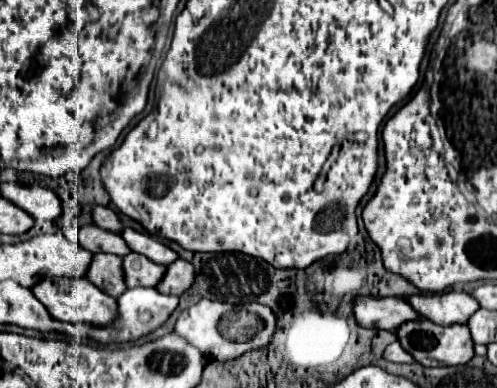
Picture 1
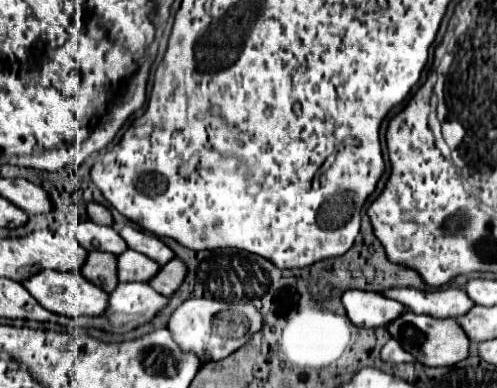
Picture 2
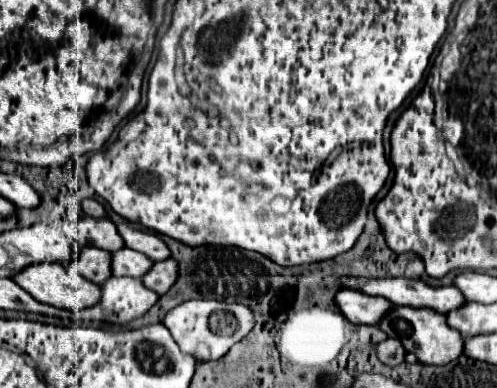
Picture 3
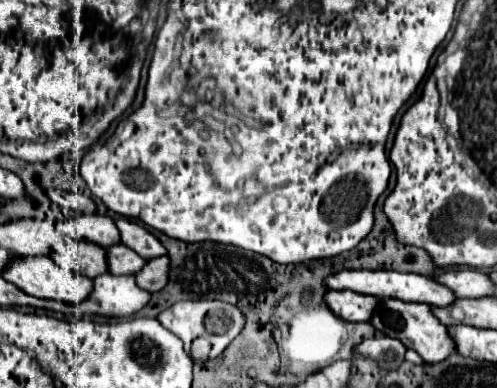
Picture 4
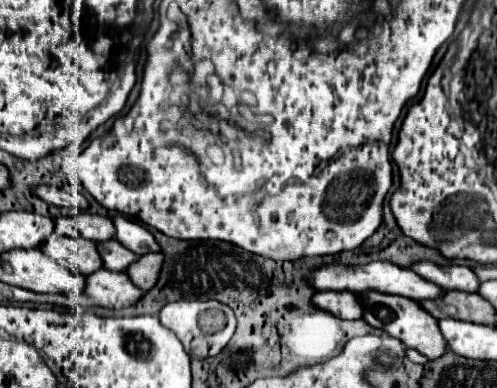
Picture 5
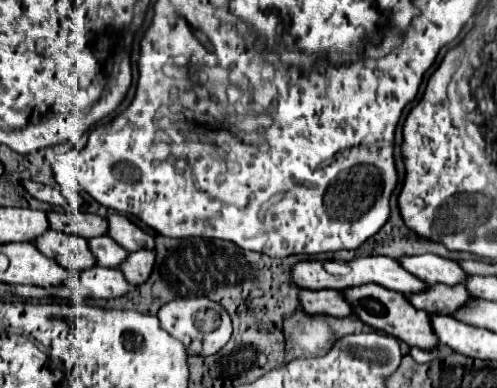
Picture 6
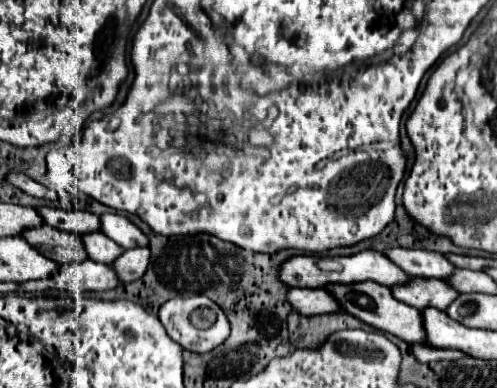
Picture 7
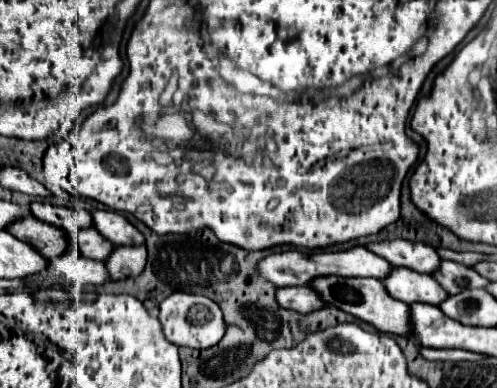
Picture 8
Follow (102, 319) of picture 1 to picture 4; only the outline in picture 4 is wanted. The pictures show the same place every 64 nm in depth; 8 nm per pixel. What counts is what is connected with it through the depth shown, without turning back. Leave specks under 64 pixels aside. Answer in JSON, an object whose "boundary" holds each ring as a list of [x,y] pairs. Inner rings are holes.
{"boundary":[[[34,256],[32,260],[12,264],[12,268],[4,272],[4,278],[30,296],[68,302],[74,306],[80,306],[94,290],[92,280],[86,276],[66,274],[54,264],[54,260],[44,256]]]}

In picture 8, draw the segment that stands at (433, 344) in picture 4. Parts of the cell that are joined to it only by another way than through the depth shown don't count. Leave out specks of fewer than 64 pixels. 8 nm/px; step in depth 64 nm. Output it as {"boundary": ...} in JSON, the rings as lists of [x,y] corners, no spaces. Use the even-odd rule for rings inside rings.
{"boundary":[[[324,276],[324,278],[316,278],[310,284],[322,298],[324,302],[328,302],[330,306],[336,306],[348,314],[352,314],[354,318],[372,324],[376,330],[380,332],[388,332],[388,334],[396,334],[396,336],[406,336],[410,338],[412,332],[412,318],[410,318],[410,308],[408,304],[394,300],[388,290],[384,288],[384,284],[376,278],[340,278],[340,276]]]}

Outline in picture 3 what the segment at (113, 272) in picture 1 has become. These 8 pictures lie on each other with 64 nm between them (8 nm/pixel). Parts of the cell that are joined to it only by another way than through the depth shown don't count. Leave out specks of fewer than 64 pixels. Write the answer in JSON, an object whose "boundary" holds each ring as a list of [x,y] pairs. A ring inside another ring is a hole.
{"boundary":[[[82,248],[72,264],[60,264],[70,276],[80,274],[94,284],[104,284],[112,276],[112,254],[100,248]]]}

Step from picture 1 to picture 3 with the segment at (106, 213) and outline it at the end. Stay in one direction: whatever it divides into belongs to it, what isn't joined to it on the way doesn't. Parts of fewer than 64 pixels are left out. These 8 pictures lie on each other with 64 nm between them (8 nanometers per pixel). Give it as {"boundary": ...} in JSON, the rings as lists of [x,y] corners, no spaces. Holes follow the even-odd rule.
{"boundary":[[[82,200],[82,208],[92,218],[104,218],[106,216],[104,206],[100,202],[96,202],[96,200]]]}

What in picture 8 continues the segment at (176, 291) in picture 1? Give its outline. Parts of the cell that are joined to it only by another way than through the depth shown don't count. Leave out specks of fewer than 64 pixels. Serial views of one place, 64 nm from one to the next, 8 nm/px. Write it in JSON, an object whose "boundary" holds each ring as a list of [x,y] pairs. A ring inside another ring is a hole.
{"boundary":[[[116,246],[106,260],[106,268],[112,280],[124,280],[138,276],[146,266],[144,246]]]}

